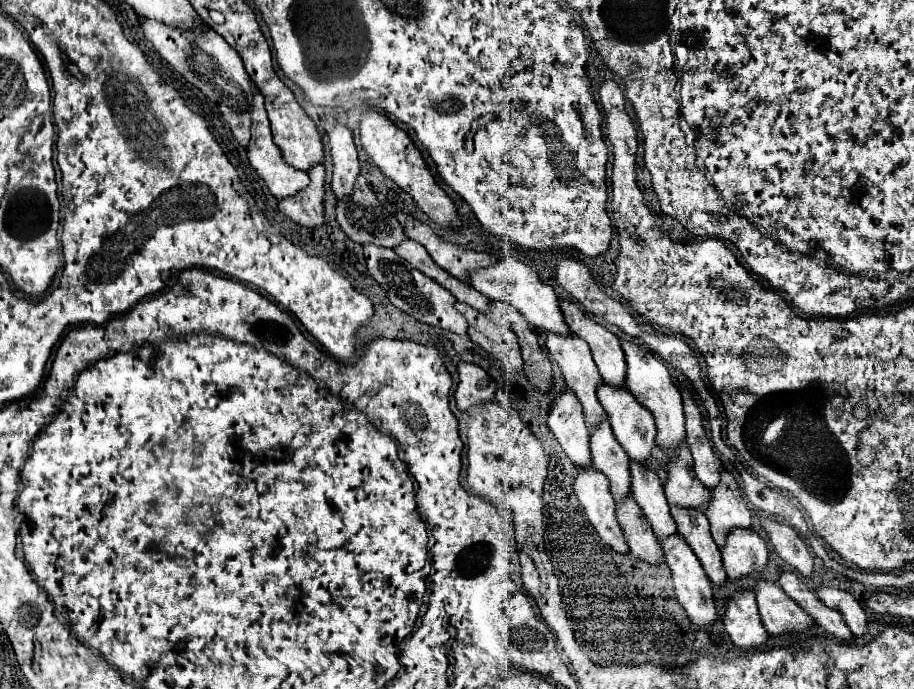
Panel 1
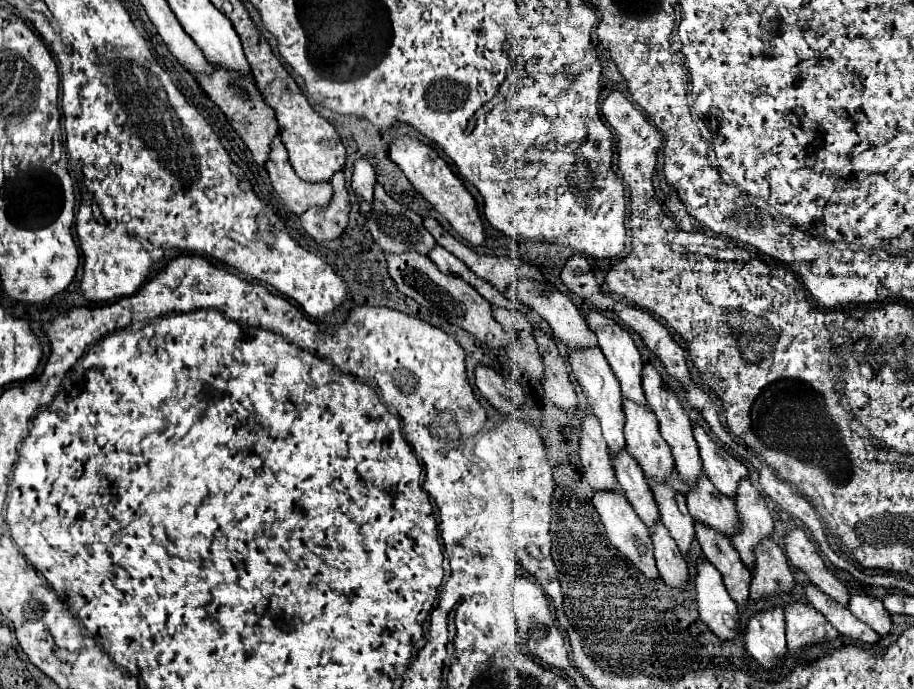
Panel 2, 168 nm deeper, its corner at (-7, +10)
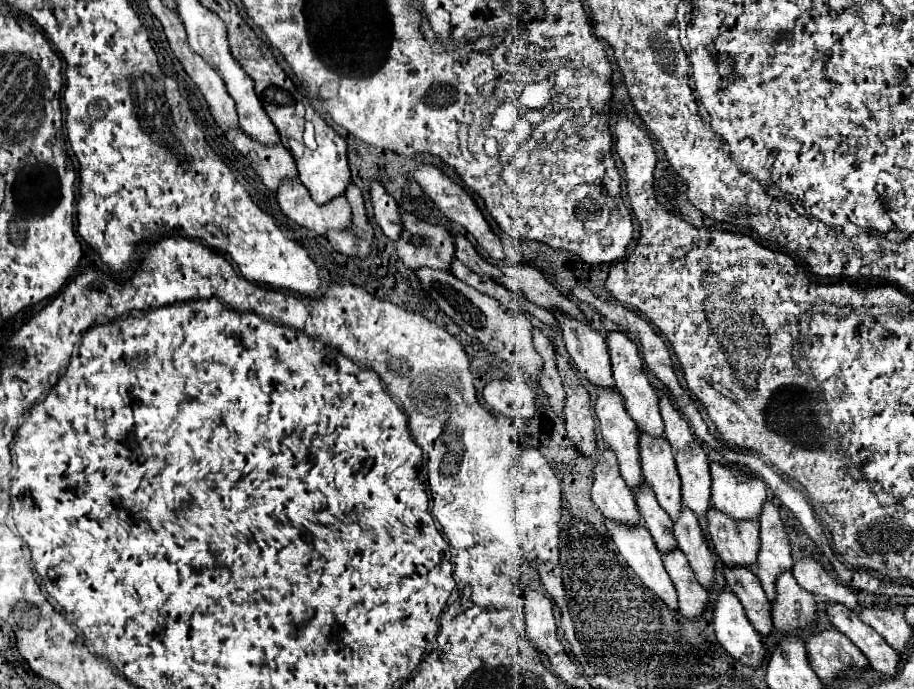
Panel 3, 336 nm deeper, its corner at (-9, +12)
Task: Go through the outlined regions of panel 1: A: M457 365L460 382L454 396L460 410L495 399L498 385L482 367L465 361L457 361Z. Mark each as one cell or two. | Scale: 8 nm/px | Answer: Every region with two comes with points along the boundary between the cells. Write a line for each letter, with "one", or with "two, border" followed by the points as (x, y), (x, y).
A: one

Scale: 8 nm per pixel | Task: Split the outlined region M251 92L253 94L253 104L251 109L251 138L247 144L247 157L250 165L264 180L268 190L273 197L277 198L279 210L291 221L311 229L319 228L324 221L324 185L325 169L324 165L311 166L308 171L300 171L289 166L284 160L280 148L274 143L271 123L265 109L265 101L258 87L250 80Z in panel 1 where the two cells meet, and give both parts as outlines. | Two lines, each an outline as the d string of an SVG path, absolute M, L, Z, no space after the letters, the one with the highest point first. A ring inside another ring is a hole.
M251 80L250 87L253 94L253 104L251 109L251 138L247 144L247 157L252 168L264 180L268 190L279 202L282 198L292 197L292 195L299 193L300 190L307 189L310 179L307 171L297 170L294 166L289 166L288 162L284 160L280 148L274 143L271 123L265 109L264 97Z
M324 165L311 166L307 171L310 183L307 189L302 189L292 197L279 200L279 210L291 221L311 229L319 228L324 221Z

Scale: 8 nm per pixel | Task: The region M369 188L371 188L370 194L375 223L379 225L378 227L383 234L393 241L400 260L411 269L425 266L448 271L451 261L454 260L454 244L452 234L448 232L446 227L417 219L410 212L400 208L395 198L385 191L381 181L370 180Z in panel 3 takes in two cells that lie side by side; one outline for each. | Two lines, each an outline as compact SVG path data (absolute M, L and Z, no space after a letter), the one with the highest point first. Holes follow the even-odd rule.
M370 180L371 201L373 205L373 216L375 223L382 230L383 234L391 241L397 240L400 227L400 207L393 196L390 196L379 180Z
M403 208L399 214L401 232L393 243L400 260L411 269L425 266L448 271L454 244L446 227L417 219Z

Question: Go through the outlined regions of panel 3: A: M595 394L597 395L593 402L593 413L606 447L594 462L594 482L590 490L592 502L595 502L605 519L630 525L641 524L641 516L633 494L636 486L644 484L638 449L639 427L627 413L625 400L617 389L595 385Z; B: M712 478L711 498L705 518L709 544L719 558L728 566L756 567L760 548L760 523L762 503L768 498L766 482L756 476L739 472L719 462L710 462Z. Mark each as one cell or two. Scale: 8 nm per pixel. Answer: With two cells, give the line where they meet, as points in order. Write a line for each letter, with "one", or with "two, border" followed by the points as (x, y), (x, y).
A: two, border (606, 447), (615, 454), (620, 476), (632, 489)
B: two, border (711, 505), (716, 506), (730, 517), (757, 519)

